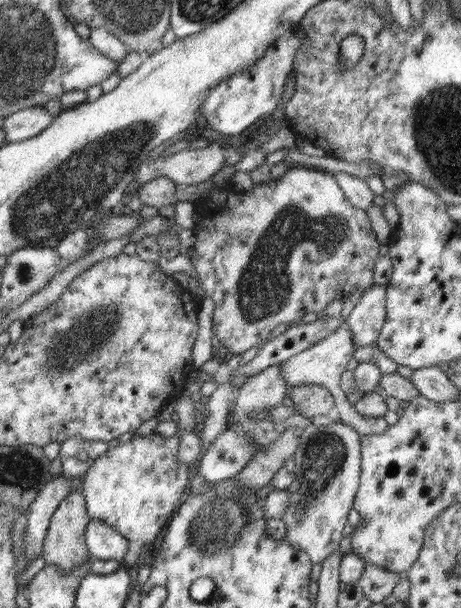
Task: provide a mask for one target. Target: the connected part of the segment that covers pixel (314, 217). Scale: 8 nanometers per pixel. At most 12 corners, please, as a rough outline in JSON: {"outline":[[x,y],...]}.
{"outline":[[333,174],[214,185],[190,259],[229,356],[369,289]]}

